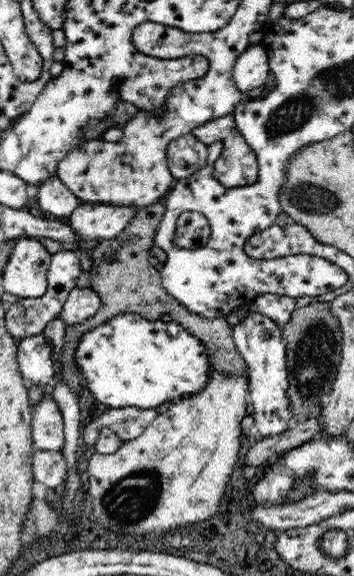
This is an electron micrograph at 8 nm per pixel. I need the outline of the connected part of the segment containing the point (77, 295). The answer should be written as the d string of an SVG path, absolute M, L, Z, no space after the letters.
M75 287L67 296L59 317L68 325L79 324L79 322L82 323L87 318L91 318L99 306L101 306L99 293L91 287Z

